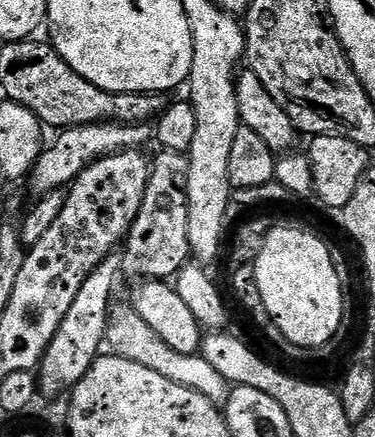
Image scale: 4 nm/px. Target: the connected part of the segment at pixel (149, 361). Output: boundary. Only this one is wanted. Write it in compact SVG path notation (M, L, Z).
M114 301L109 310L108 326L105 334L106 345L116 357L133 360L145 368L159 372L170 380L171 384L183 384L189 389L199 391L207 396L217 405L222 405L228 401L229 383L219 373L212 364L202 355L189 355L175 352L160 339L151 326L147 324L130 301Z

